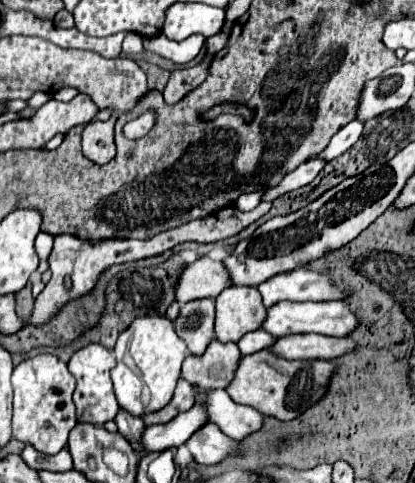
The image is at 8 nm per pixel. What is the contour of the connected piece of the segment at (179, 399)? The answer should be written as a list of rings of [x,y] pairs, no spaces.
[[[178,379],[172,401],[162,411],[154,411],[152,415],[142,415],[142,419],[146,425],[168,423],[174,415],[178,415],[180,411],[188,411],[192,405],[194,405],[194,393],[190,389],[190,383],[186,383],[186,379]]]

